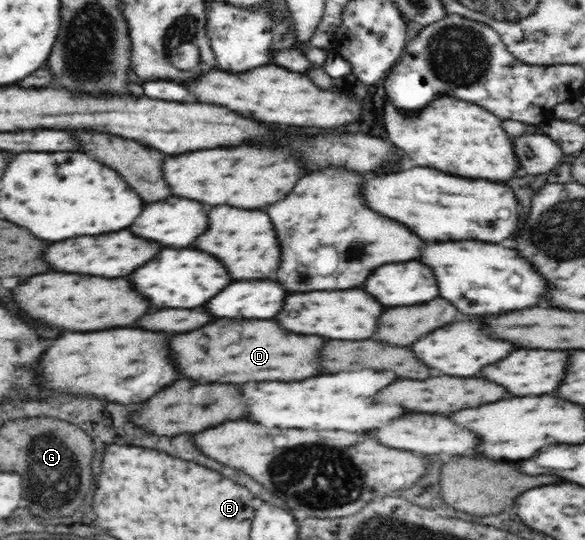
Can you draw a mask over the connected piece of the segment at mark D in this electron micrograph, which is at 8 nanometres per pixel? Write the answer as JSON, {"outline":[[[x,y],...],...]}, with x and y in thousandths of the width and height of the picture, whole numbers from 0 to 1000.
{"outline":[[[371,593],[368,600],[296,630],[306,681],[320,696],[378,711],[415,711],[422,704],[518,704],[518,696],[545,696],[538,652],[545,652],[552,637],[556,630],[545,622],[484,615],[470,593]]]}

